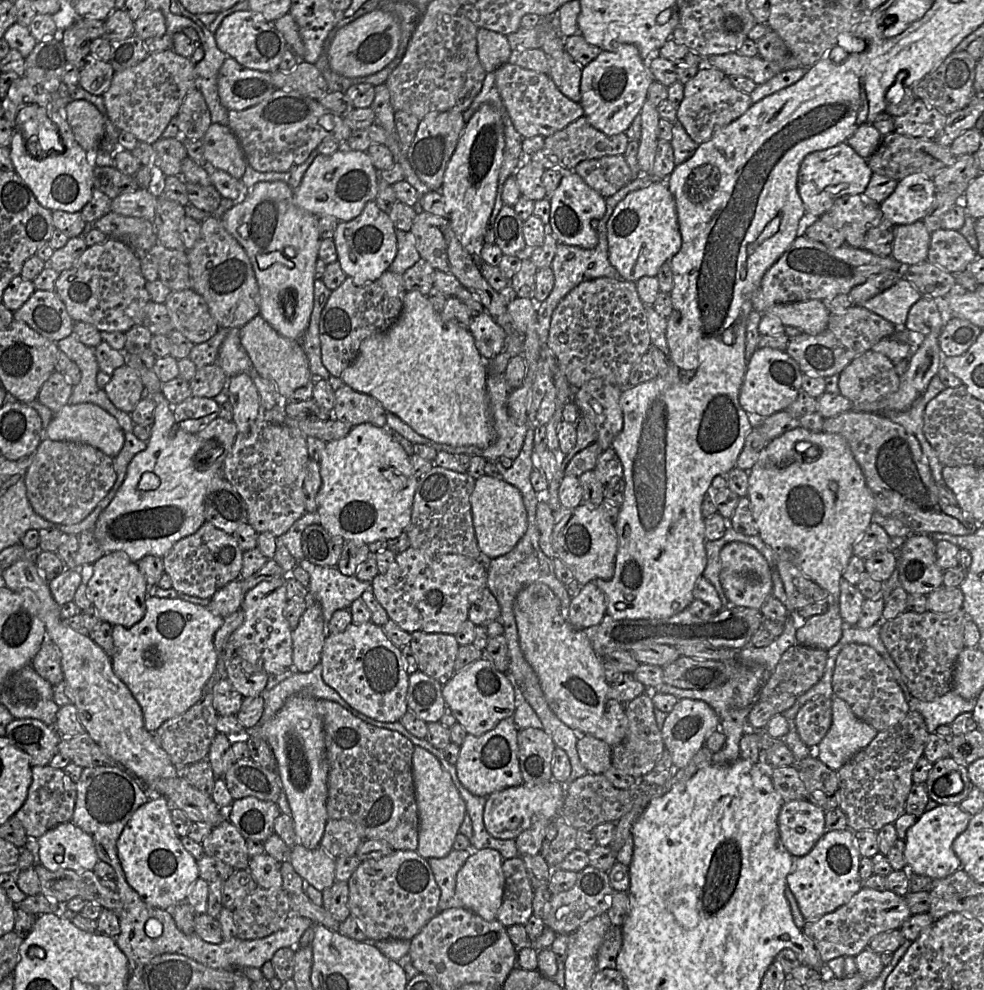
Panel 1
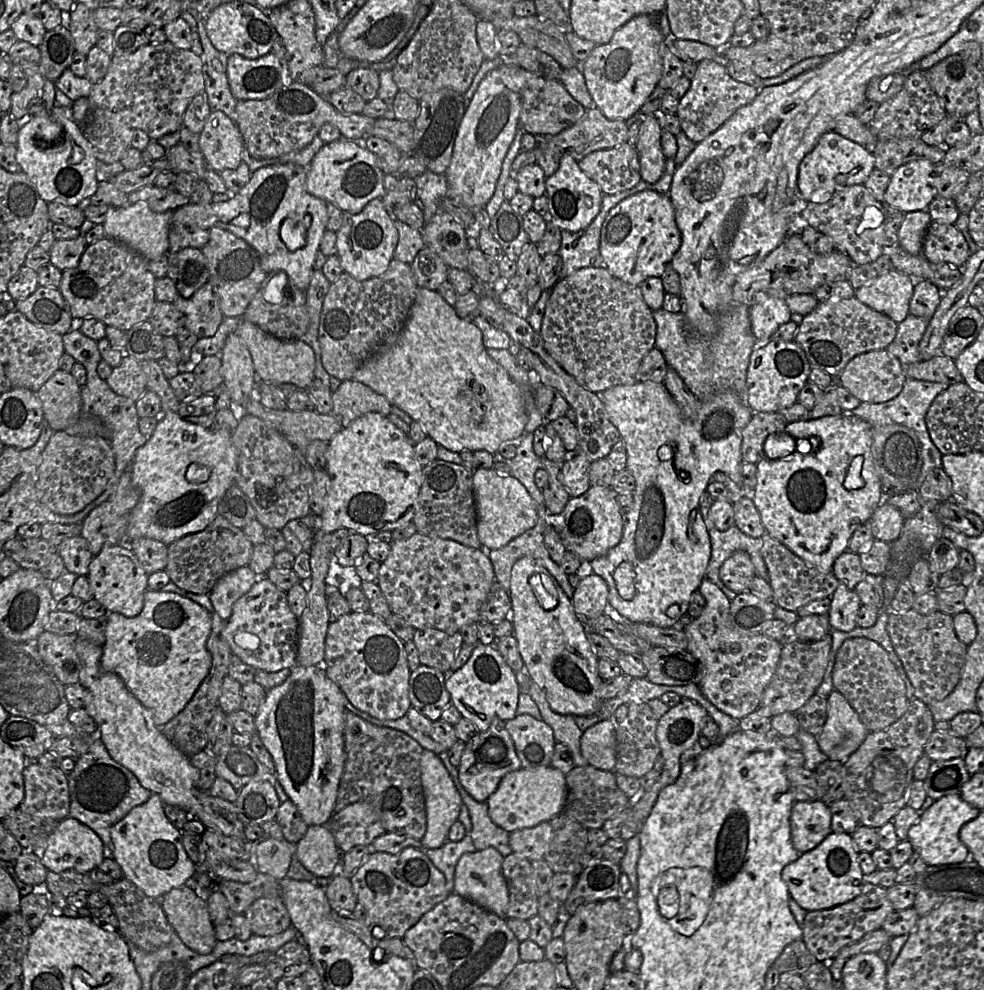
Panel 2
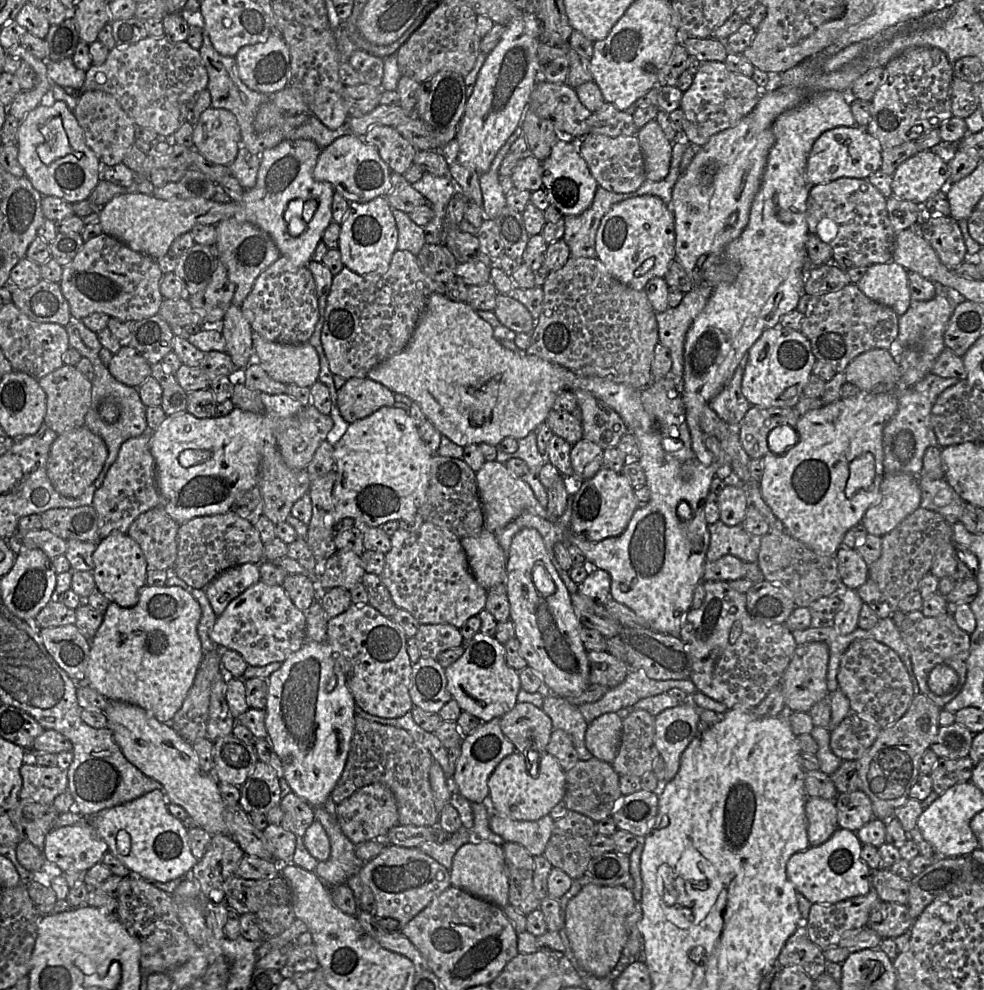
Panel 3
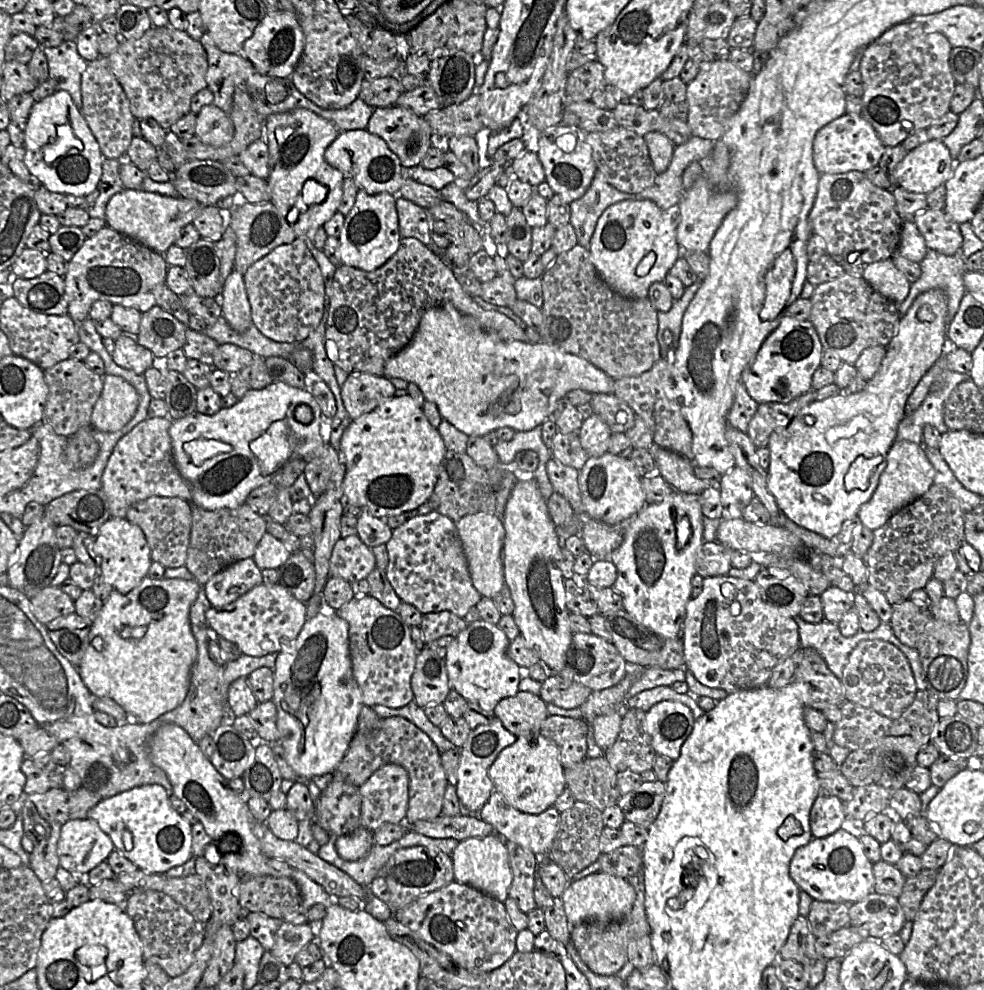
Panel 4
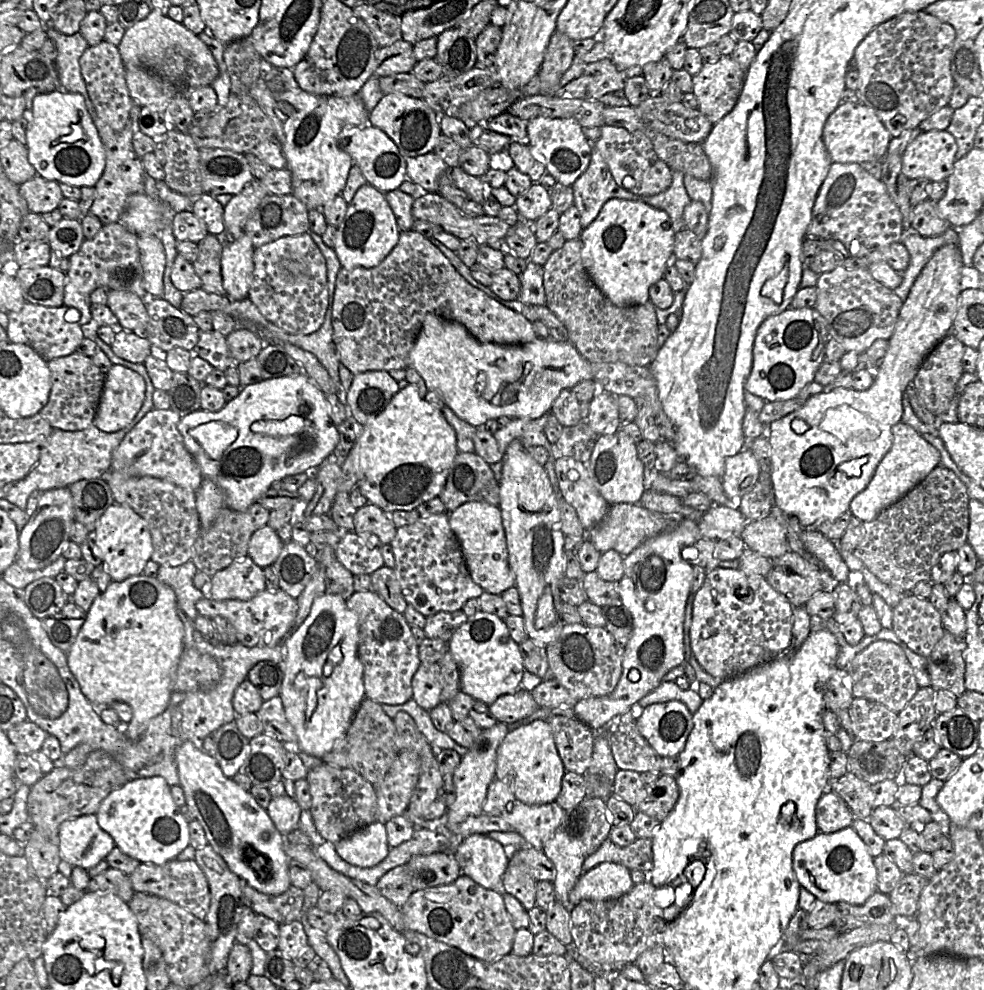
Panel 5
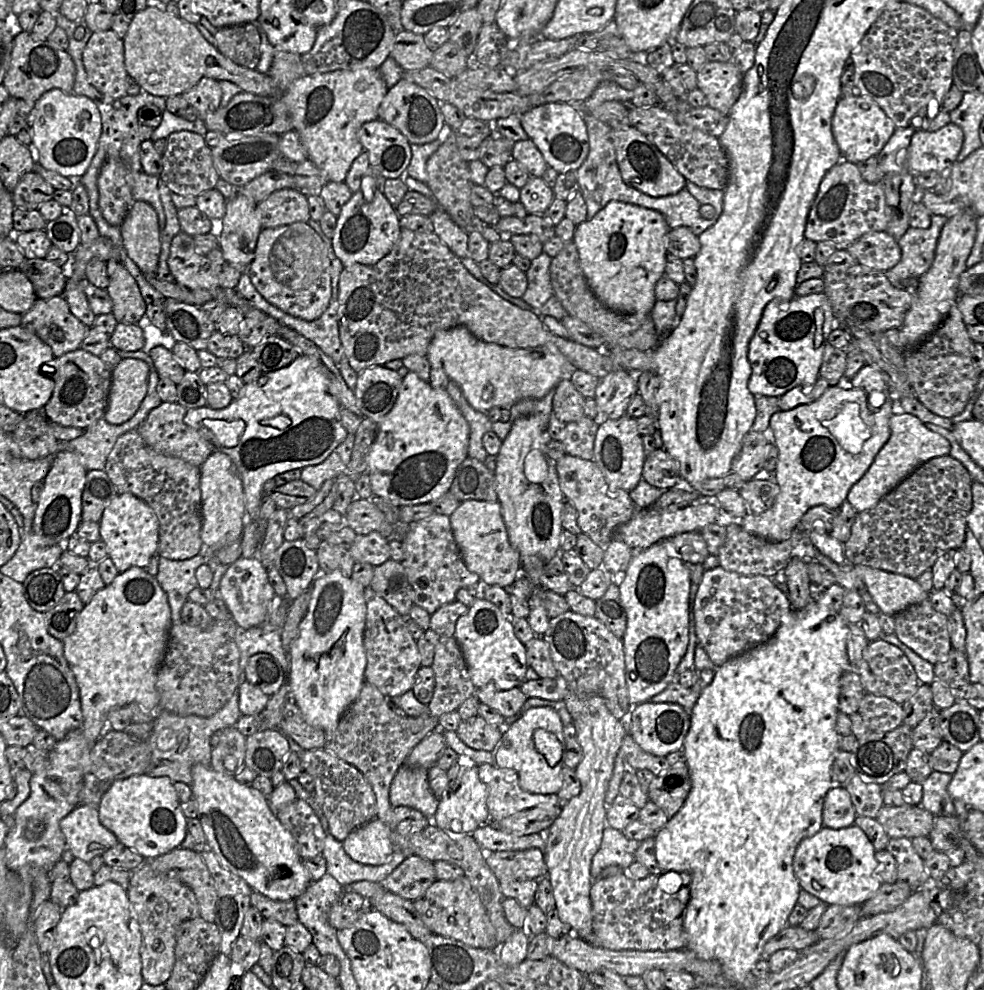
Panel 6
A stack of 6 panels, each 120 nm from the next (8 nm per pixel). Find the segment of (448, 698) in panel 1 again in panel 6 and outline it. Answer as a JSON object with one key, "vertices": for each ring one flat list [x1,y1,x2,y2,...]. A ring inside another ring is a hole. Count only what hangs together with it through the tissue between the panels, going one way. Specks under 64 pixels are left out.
{"vertices":[[478,598,468,608,468,612,457,620,454,638,463,653,476,689,493,682,497,689,509,690,520,687,526,681,526,647,516,637,511,618,505,616,493,603]]}

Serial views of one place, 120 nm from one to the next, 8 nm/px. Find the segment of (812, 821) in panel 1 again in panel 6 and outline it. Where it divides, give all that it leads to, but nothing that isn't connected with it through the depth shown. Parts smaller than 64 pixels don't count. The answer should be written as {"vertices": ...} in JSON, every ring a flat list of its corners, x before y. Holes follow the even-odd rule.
{"vertices":[[843,787,830,788,822,808,823,826,831,829,846,828,854,824,856,816,848,791]]}

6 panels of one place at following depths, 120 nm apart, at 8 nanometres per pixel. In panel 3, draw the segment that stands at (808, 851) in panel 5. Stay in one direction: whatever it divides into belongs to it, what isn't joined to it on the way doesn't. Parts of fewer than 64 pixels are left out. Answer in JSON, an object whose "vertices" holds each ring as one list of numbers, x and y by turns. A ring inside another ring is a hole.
{"vertices":[[839,827,823,844,793,854,787,862,787,876,812,904,834,904,865,896,871,890,873,870,861,859,862,846,856,832]]}

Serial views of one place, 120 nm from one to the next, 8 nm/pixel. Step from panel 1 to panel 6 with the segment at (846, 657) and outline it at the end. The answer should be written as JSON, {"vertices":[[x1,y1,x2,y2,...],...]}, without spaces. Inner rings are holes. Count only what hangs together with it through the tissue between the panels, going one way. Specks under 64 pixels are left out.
{"vertices":[[884,640,869,641,863,651,862,659,851,666,859,675,866,694,887,697,898,704,903,704,917,690,919,680,907,656,895,645]]}

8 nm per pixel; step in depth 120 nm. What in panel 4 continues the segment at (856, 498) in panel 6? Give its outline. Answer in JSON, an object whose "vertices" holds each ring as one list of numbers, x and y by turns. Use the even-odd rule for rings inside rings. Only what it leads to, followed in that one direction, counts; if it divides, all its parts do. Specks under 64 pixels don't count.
{"vertices":[[897,439,891,445,887,465,880,475,872,497,859,507,857,516,867,528,876,530,883,526,898,510,921,497,933,484,935,470,925,449,917,443]]}

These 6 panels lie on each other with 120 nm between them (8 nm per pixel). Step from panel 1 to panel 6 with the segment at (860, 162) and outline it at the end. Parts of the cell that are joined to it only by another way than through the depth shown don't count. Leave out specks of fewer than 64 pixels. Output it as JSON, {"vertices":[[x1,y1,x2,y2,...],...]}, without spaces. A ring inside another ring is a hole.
{"vertices":[[860,94,839,99,831,127,841,159,854,164,876,157,896,129,892,120,876,103]]}

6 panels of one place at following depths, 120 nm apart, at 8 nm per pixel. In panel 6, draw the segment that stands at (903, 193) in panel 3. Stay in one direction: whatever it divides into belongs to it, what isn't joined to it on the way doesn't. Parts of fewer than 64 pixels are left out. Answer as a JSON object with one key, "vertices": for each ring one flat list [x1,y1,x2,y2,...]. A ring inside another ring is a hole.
{"vertices":[[952,122,936,131,915,130,906,153,908,171,946,174,955,163,963,140,962,129]]}

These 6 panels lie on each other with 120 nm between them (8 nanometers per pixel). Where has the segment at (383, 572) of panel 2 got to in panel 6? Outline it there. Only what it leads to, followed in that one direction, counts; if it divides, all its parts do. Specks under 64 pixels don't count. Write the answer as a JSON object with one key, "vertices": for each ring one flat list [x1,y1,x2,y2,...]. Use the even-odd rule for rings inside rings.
{"vertices":[[433,513,425,519,409,523,409,531,402,542,405,558,400,563,414,590,414,604,430,615,443,605,455,601,459,589,479,584,479,576,467,569,461,557,449,516]]}

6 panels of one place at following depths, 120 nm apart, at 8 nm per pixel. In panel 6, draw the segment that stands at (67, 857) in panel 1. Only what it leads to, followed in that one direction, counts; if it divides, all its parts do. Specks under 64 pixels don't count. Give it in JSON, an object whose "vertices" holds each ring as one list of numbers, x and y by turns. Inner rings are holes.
{"vertices":[[79,805,60,821,66,848,75,858,90,862,95,856,115,846,118,839,99,821,97,808]]}

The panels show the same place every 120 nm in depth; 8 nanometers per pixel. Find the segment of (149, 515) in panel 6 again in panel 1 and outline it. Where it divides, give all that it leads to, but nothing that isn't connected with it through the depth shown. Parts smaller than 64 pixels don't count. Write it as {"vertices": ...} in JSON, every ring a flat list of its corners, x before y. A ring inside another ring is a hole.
{"vertices":[[106,553,94,563,93,576,88,583,88,595,104,622,130,628,146,614,148,584,136,562,127,553]]}

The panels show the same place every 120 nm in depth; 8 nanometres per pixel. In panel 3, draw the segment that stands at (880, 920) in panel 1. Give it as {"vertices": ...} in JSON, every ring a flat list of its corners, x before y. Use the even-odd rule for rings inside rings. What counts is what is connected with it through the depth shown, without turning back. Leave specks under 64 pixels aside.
{"vertices":[[872,887,865,896,834,904,812,904,805,923,810,940,822,951,837,945,847,932,866,926,871,910,879,900]]}

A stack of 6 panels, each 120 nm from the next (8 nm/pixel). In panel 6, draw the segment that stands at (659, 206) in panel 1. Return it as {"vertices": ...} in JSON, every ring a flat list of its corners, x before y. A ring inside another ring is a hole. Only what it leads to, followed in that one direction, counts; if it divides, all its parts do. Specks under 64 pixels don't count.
{"vertices":[[611,200,590,219,576,226,573,242,589,287,609,309,624,314,650,314,655,302,655,286,665,274,667,234,670,230,664,216,657,210]]}

